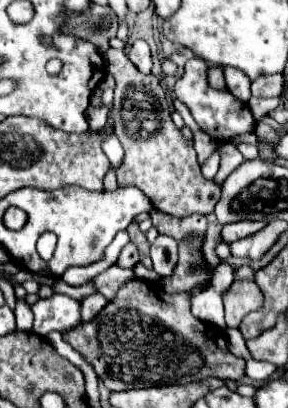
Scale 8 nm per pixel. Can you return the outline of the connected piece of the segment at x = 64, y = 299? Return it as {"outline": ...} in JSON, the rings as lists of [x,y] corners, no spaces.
{"outline":[[[55,293],[47,300],[33,304],[35,324],[33,332],[47,336],[49,332],[67,332],[79,326],[81,320],[81,302],[65,294]]]}

